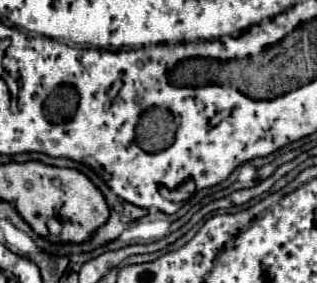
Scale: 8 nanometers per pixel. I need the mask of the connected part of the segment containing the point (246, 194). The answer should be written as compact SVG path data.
M257 184L257 186L253 186L253 188L242 189L233 192L230 195L230 201L233 202L233 205L243 205L245 202L249 202L251 198L255 198L255 196L259 196L259 194L263 194L263 192L267 192L271 188L271 184Z

